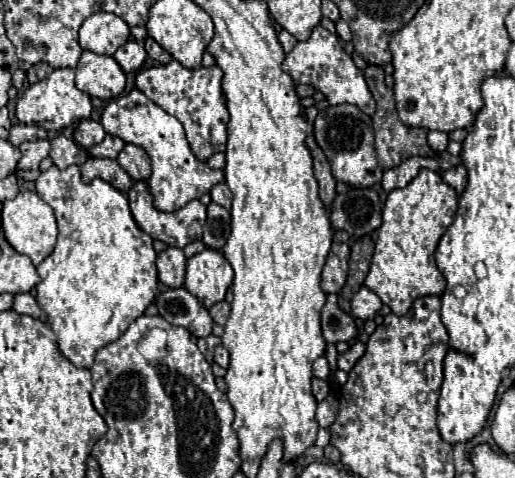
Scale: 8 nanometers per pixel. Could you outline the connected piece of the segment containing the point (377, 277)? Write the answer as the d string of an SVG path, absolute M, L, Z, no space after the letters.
M421 168L405 188L389 192L365 286L373 290L397 316L405 316L415 298L429 294L441 296L445 292L447 282L435 264L435 248L447 226L453 222L455 212L455 190L433 170Z

